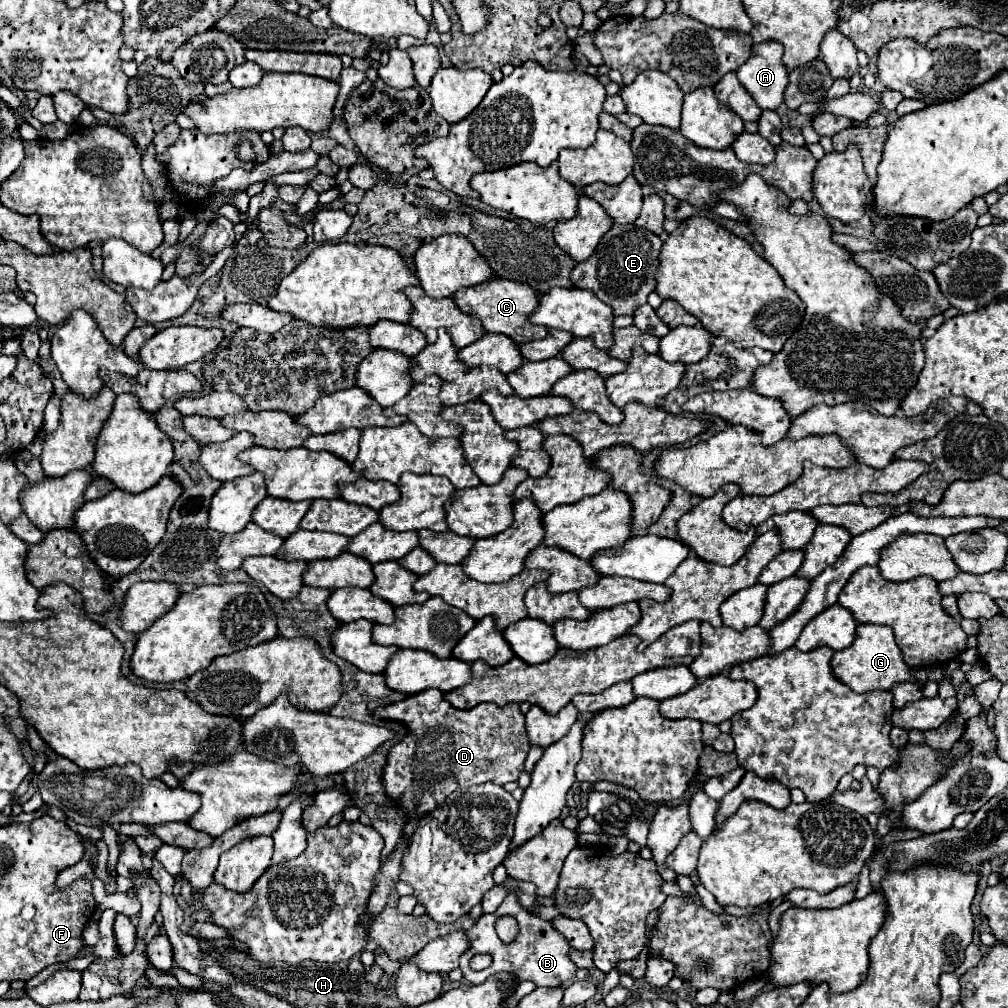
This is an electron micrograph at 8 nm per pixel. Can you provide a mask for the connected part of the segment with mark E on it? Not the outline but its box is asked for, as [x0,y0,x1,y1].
[570,224,662,316]

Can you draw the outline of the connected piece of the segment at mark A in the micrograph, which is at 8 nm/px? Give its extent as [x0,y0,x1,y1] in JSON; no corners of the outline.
[736,40,788,110]

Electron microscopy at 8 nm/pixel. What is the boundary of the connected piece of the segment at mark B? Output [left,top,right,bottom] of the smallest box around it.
[460,892,576,988]

